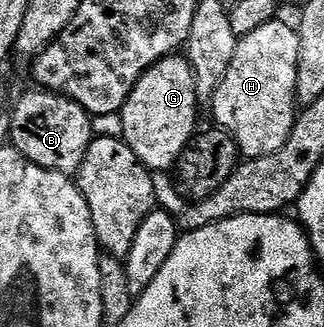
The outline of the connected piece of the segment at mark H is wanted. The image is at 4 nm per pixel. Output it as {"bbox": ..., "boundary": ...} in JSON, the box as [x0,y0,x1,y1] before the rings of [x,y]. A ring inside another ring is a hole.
{"bbox":[209,20,299,160],"boundary":[[[270,20],[261,30],[240,39],[233,62],[229,62],[229,70],[209,106],[219,123],[216,125],[235,139],[240,153],[249,160],[281,151],[297,119],[299,33],[281,20]]]}

